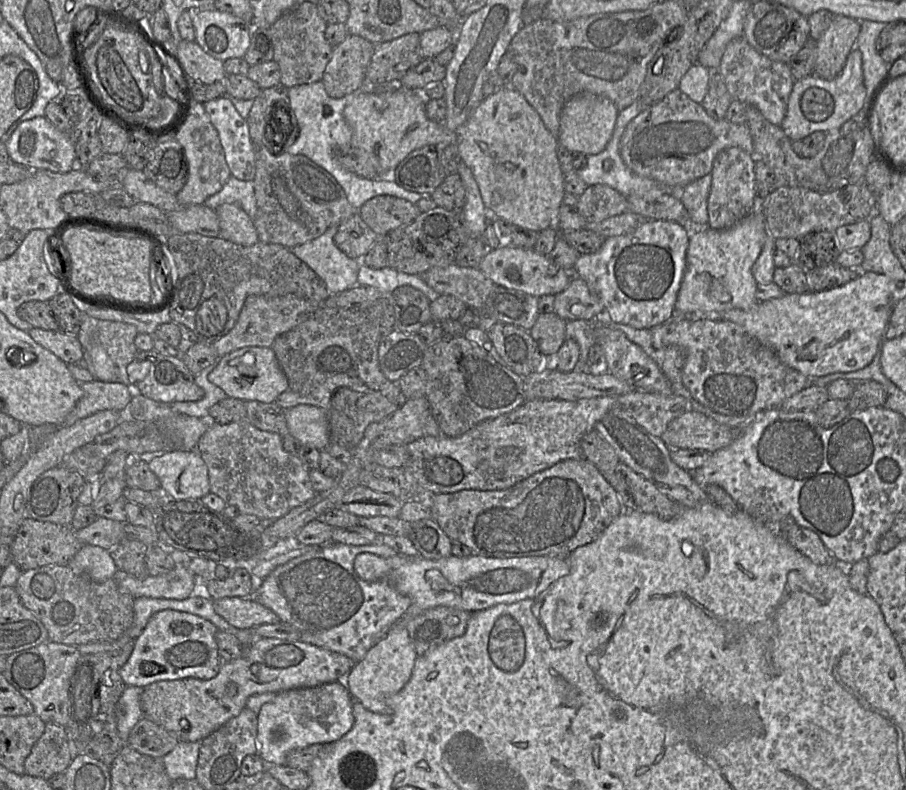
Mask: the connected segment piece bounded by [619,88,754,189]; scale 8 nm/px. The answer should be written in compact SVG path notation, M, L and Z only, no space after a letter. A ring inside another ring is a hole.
M677 88L659 102L644 107L628 123L620 139L619 150L622 160L633 172L671 189L682 189L709 174L717 154L729 147L738 147L754 155L748 126L734 124L727 119L713 119L701 103L691 100Z

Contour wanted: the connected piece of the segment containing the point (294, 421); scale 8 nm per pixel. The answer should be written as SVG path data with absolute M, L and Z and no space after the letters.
M300 404L285 410L285 417L288 434L302 446L311 446L321 451L329 445L327 410Z

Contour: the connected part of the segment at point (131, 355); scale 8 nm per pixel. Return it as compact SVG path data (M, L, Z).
M83 311L83 322L77 338L83 349L83 359L90 363L90 351L95 345L102 345L114 363L114 376L112 382L122 383L126 386L130 385L127 367L135 358L137 347L134 340L138 334L135 326L124 322L116 322L110 320L100 320L86 315Z

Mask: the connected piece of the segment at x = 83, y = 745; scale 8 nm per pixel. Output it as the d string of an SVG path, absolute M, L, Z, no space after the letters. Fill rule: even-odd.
M135 640L129 641L122 648L114 651L81 654L71 679L69 691L69 723L65 728L69 736L76 742L78 754L80 748L80 751L83 752L80 754L89 755L108 766L111 766L115 758L124 746L126 746L118 732L117 702L127 686L121 677L120 669L131 656L134 644Z

